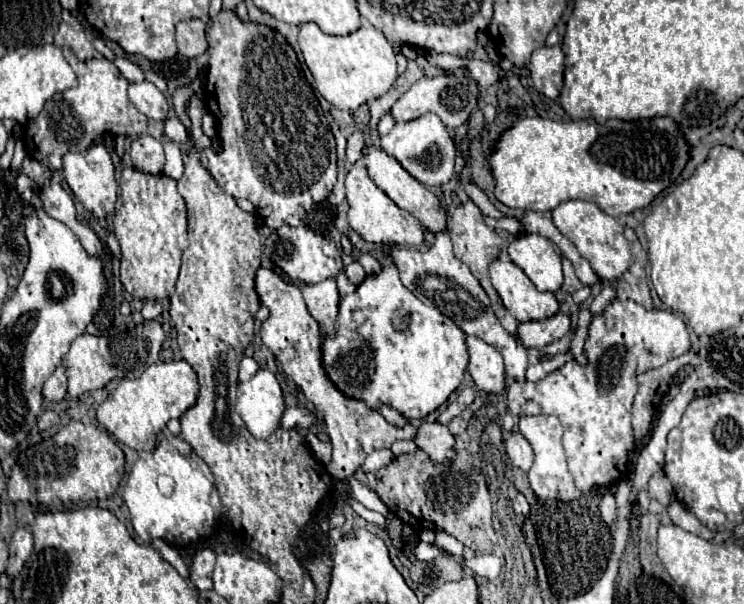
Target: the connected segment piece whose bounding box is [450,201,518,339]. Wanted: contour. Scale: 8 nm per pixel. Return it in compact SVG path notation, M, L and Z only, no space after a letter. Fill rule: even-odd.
M468 201L466 205L458 205L458 207L454 209L454 213L452 213L452 229L450 229L450 233L452 233L452 243L454 243L454 255L456 255L462 263L466 263L466 265L470 267L472 275L480 281L482 289L484 289L486 295L490 297L490 301L492 301L492 309L494 309L498 321L502 323L502 327L504 327L512 337L518 339L518 331L516 331L516 329L518 329L518 321L516 321L516 319L504 309L504 305L502 305L502 301L500 301L500 297L498 297L498 293L496 293L496 289L492 287L490 277L488 277L488 265L498 257L500 247L502 247L502 239L500 239L492 229L488 229L488 227L484 225L482 213L480 213L480 209L478 209L472 201Z

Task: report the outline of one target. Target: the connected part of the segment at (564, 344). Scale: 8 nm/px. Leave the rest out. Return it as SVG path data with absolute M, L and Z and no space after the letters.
M574 331L568 333L568 335L564 335L564 337L558 339L556 343L548 345L546 349L542 349L540 355L546 355L546 353L552 353L552 355L556 355L556 353L568 353L568 351L570 351L570 343L572 343L572 339L574 339Z

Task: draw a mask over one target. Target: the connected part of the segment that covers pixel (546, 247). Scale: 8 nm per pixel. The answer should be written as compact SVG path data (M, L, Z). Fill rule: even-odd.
M538 233L516 237L508 247L508 257L528 275L538 291L556 293L562 287L562 257L550 239Z

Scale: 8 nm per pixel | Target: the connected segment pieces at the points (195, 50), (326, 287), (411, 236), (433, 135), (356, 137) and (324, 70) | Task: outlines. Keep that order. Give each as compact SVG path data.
M200 19L182 21L176 25L176 45L184 57L198 57L206 51L206 25Z
M326 279L316 285L304 285L302 295L310 315L320 325L320 333L322 335L330 333L338 315L338 301L340 301L336 283L332 279Z
M362 165L350 167L346 175L346 201L350 205L348 223L350 227L364 237L366 243L396 243L396 245L412 245L418 247L424 243L424 227L412 217L408 211L400 209L384 191L380 191L374 181L366 175Z
M422 115L420 119L396 123L394 129L382 137L382 149L396 157L400 165L420 183L428 187L438 187L448 183L454 177L454 141L450 139L444 123L438 119L438 115Z
M352 133L350 137L348 137L348 143L346 143L346 161L350 163L350 165L354 165L360 157L362 157L362 147L364 147L366 143L364 143L364 137L362 137L362 133Z
M312 21L300 23L298 43L304 55L304 61L316 81L316 89L320 95L332 103L334 107L348 111L358 109L360 105L382 97L390 85L396 81L396 53L388 39L374 29L370 23L362 23L362 27L350 35L334 37L320 31L320 27Z

